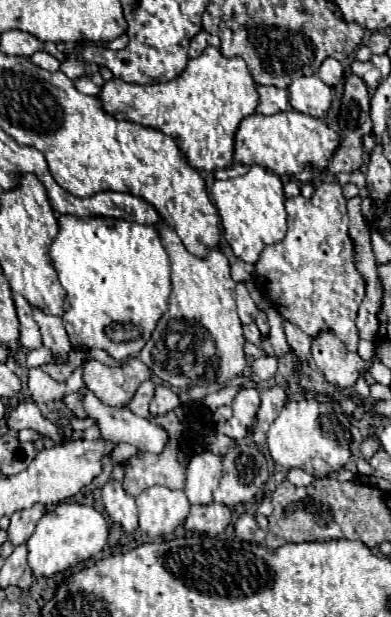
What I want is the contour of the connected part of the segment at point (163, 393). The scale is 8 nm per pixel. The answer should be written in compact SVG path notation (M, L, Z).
M157 386L155 388L155 398L151 402L151 414L153 416L165 416L167 412L171 412L179 406L181 406L181 400L179 400L175 390L171 390L169 386Z

